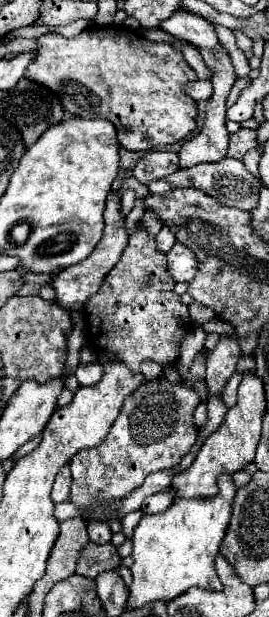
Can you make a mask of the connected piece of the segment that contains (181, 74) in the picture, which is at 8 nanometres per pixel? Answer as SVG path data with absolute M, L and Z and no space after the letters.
M117 26L101 30L83 30L75 38L63 38L61 34L45 34L37 40L37 58L33 64L29 64L25 78L57 92L63 108L73 116L111 120L117 126L119 144L125 150L147 152L165 144L175 144L187 138L197 128L197 102L185 94L185 86L197 80L197 76L173 44L149 42L141 34Z

